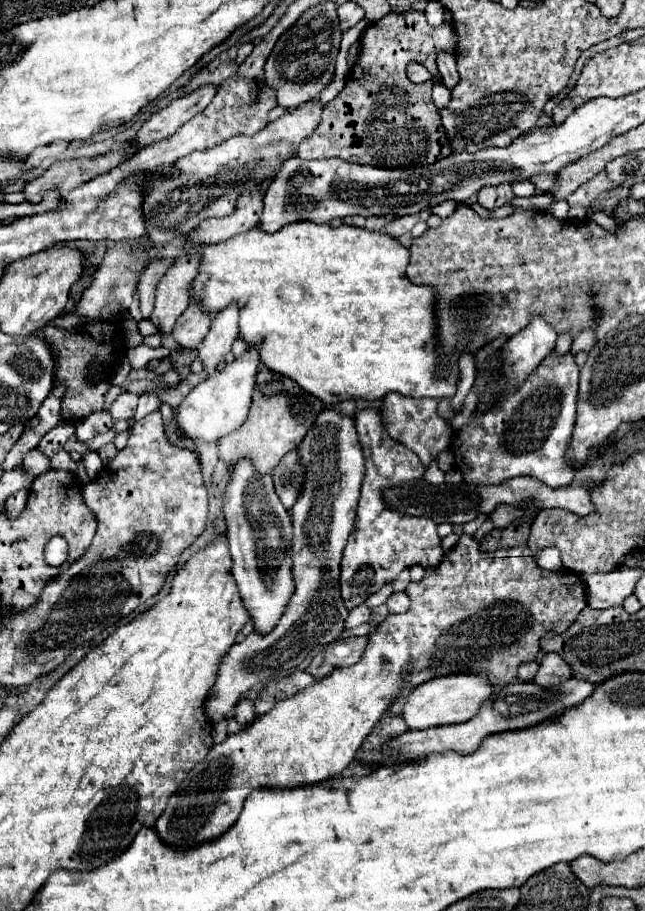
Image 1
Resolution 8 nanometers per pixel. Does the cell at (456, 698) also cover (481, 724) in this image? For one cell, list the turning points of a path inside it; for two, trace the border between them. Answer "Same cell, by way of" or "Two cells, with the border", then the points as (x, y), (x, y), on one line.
Two cells, with the border (409, 730), (421, 731), (470, 721), (480, 710), (482, 703), (492, 695), (494, 687)

